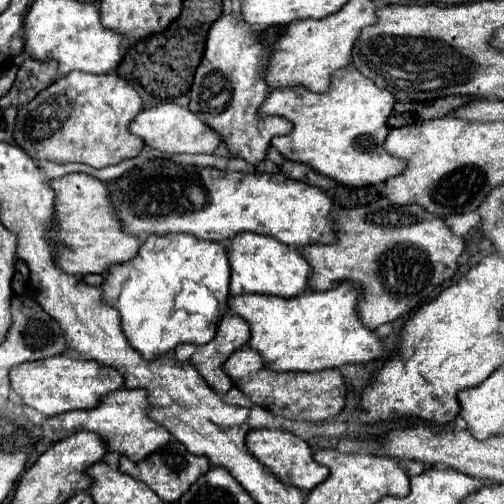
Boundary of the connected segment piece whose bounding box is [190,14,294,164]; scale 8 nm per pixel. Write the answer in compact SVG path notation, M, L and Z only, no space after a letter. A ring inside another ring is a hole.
M224 14L210 26L210 38L206 38L206 50L202 62L194 74L190 88L190 110L214 128L228 144L230 152L244 158L250 164L264 160L270 140L278 134L290 134L290 120L282 116L260 116L258 110L264 104L270 86L266 82L268 54L260 44L256 32L242 16Z

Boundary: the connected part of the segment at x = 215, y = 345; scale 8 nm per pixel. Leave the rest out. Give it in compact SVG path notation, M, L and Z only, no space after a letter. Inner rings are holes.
M226 312L226 316L220 320L216 336L208 344L198 346L190 362L202 374L202 378L210 384L210 388L226 392L234 386L234 382L224 372L224 362L228 360L232 352L246 346L248 340L250 340L248 322L242 316Z

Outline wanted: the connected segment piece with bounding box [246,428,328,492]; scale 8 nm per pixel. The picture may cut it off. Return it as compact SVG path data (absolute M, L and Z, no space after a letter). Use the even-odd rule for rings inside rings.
M260 428L260 430L250 430L246 444L250 448L250 452L270 470L274 472L278 478L282 478L282 482L292 484L304 492L310 492L312 488L316 488L320 482L324 482L328 478L328 468L320 466L314 458L312 458L312 450L310 446L296 434L288 432L288 430L270 430L270 428Z

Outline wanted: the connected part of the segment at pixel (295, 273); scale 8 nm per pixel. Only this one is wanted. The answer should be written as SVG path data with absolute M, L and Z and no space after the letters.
M244 232L234 236L228 244L228 258L230 258L230 294L272 294L282 298L292 298L308 290L308 280L312 276L312 268L302 256L300 250L294 246L282 244L272 236L250 234Z

